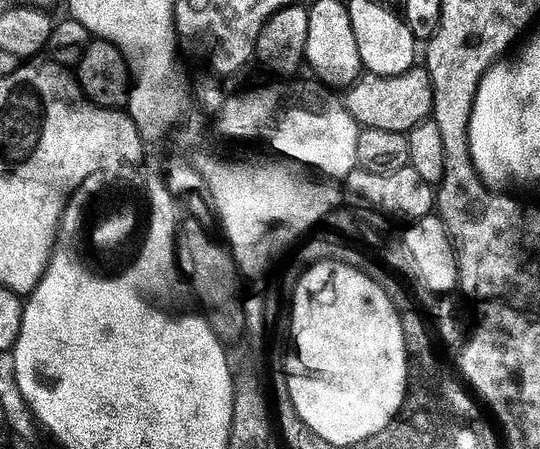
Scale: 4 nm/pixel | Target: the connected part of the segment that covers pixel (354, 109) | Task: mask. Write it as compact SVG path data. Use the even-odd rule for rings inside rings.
M424 66L411 68L401 76L364 74L347 89L342 101L361 129L373 128L407 134L430 119L434 106L434 86L430 82L428 69Z

